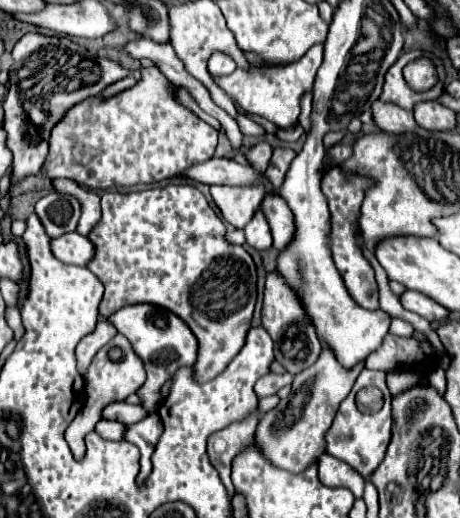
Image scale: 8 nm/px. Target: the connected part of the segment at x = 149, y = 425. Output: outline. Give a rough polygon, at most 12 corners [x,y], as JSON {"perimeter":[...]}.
{"perimeter":[[158,414],[128,426],[126,440],[142,454],[138,482],[148,478],[150,456],[162,434]]}

